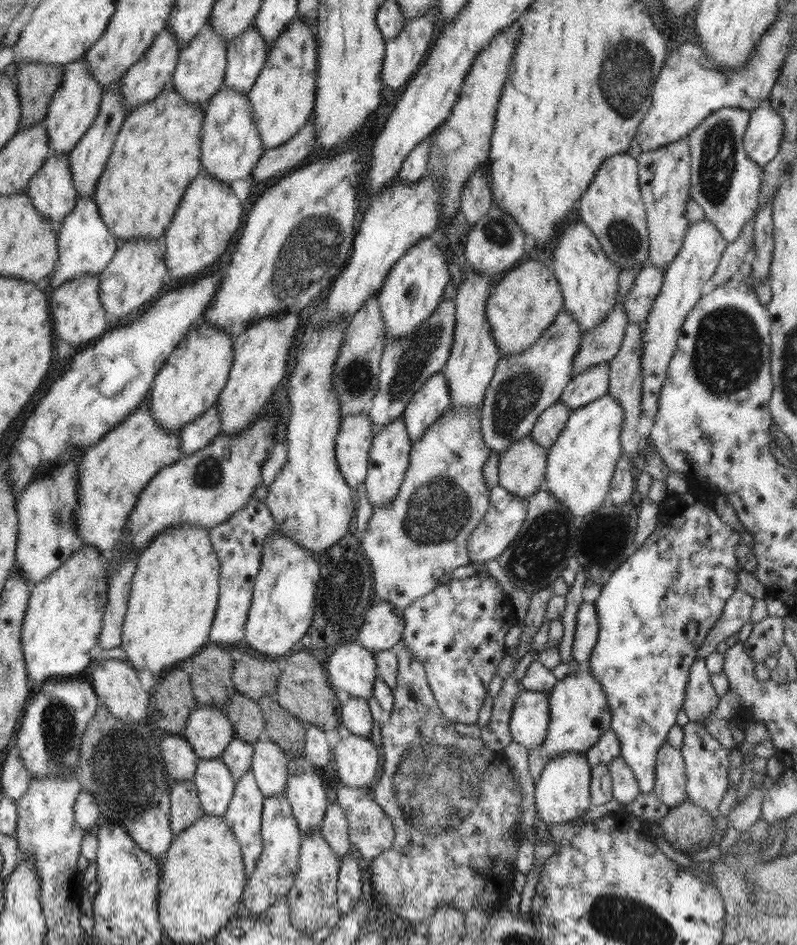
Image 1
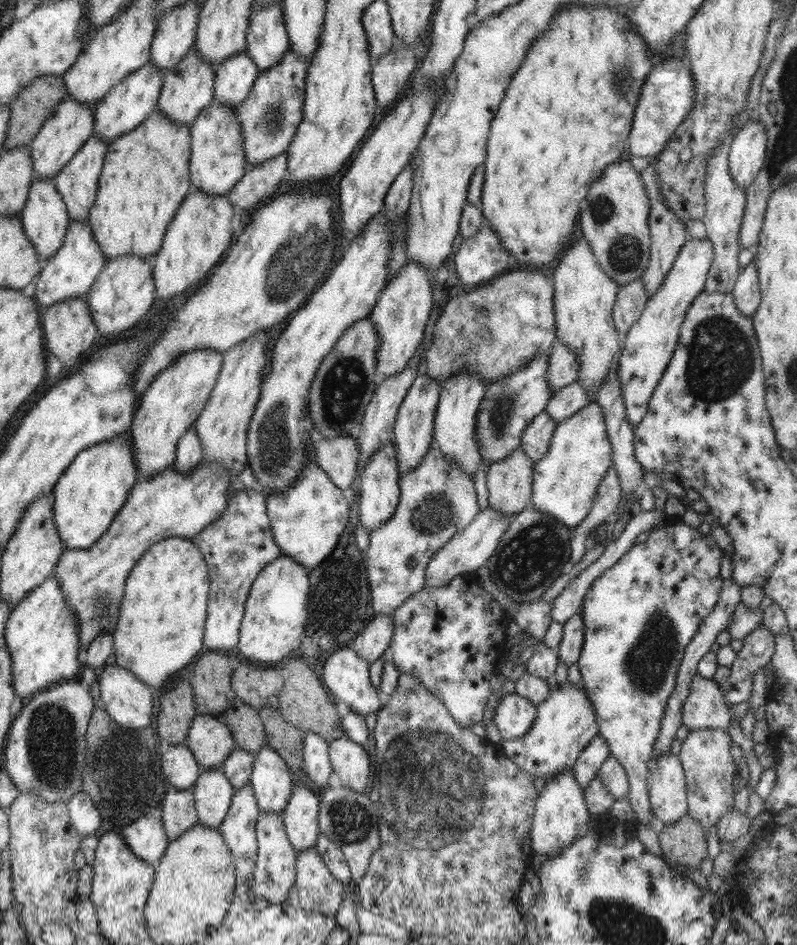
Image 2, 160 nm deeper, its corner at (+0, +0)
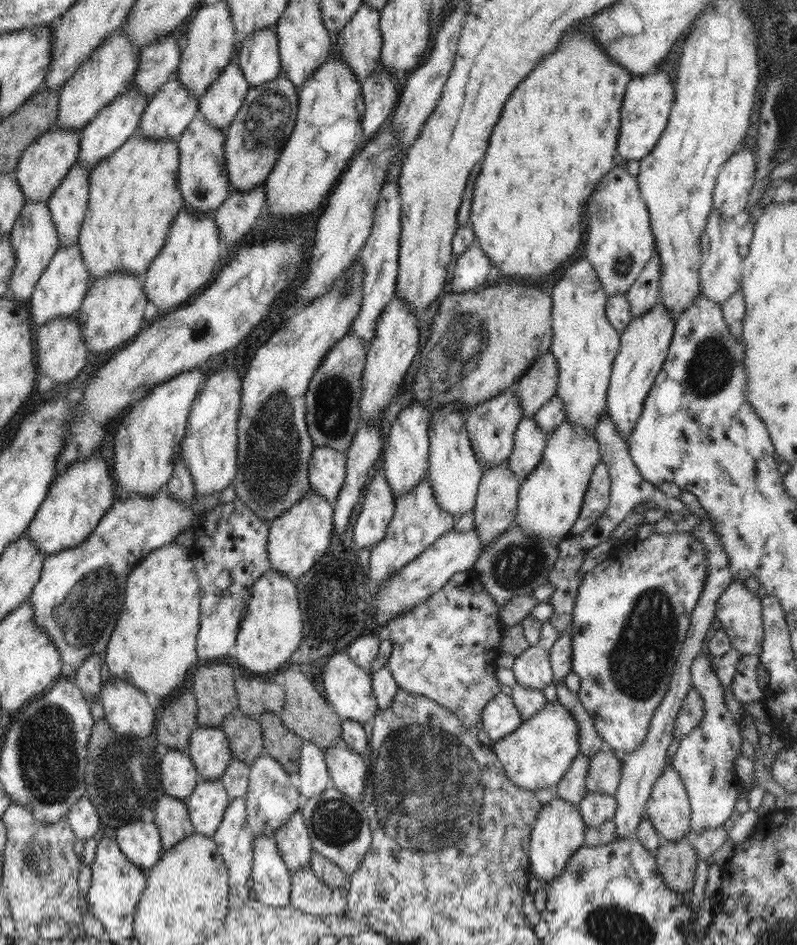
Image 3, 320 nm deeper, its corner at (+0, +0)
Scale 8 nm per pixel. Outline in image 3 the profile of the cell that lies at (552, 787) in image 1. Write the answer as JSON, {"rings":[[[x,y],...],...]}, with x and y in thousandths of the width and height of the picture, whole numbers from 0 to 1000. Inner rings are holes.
{"rings":[[[698,843],[679,854],[668,873],[664,893],[665,924],[684,937],[696,927],[705,925],[715,907],[733,894],[734,881],[738,878],[724,854],[725,851],[715,851]]]}

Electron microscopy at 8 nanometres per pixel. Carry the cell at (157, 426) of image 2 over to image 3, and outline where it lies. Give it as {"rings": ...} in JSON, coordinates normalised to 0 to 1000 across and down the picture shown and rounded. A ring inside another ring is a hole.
{"rings":[[[245,387],[233,394],[222,396],[218,400],[211,400],[208,404],[192,407],[188,415],[167,428],[163,436],[153,443],[143,463],[143,491],[141,491],[141,503],[144,512],[154,516],[161,523],[169,521],[176,525],[189,525],[193,527],[203,515],[213,508],[218,499],[220,487],[225,483],[228,468],[231,466],[235,442],[243,421],[252,413],[258,399]]]}

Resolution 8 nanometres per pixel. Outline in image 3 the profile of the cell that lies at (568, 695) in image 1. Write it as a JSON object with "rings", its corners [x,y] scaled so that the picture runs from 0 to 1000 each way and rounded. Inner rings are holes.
{"rings":[[[700,741],[688,743],[670,759],[655,764],[650,772],[621,784],[616,793],[645,831],[665,836],[694,836],[705,826],[726,797],[726,768],[720,757]]]}

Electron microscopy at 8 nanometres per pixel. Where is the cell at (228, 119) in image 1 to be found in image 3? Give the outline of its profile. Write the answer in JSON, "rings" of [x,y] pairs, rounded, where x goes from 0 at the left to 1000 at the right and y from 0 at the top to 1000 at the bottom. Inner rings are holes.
{"rings":[[[248,122],[221,147],[227,169],[223,180],[223,197],[226,206],[231,211],[231,222],[250,228],[261,226],[274,221],[286,210],[291,194],[289,194],[286,181],[284,181],[282,142],[284,138],[263,133],[255,123]]]}

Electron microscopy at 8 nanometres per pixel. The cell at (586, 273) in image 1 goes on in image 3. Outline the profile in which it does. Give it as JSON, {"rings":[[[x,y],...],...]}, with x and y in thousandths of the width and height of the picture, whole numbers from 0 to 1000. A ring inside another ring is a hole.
{"rings":[[[728,272],[708,287],[693,306],[691,315],[694,354],[689,370],[700,388],[696,419],[706,425],[706,436],[716,449],[747,457],[754,438],[759,436],[762,411],[779,358],[763,341],[759,329],[763,314],[737,272]]]}

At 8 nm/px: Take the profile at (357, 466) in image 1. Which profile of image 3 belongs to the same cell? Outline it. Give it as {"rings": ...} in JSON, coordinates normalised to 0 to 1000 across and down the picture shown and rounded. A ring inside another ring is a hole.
{"rings":[[[396,473],[386,492],[386,508],[390,519],[420,534],[434,504],[435,483],[418,474]]]}

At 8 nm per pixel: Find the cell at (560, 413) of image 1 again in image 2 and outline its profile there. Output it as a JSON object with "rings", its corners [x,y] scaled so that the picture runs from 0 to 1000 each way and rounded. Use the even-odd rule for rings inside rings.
{"rings":[[[684,434],[674,438],[661,449],[660,455],[655,458],[652,472],[659,481],[670,490],[675,489],[688,478],[698,450]]]}

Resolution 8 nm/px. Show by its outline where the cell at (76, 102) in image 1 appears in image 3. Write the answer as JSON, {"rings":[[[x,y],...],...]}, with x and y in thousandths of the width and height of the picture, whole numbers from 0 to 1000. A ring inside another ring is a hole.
{"rings":[[[69,132],[69,135],[51,142],[43,150],[39,150],[29,159],[24,174],[18,181],[20,192],[23,192],[33,213],[58,215],[68,201],[78,194],[78,189],[85,185],[85,181],[97,172],[98,161],[99,139],[92,138],[92,135]]]}

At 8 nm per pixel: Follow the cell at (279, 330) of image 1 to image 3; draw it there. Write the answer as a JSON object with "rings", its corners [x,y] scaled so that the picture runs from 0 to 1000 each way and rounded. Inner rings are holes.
{"rings":[[[294,388],[279,389],[258,400],[243,421],[228,468],[227,485],[242,506],[245,523],[280,520],[295,505],[299,487],[299,441],[304,421],[304,400]]]}

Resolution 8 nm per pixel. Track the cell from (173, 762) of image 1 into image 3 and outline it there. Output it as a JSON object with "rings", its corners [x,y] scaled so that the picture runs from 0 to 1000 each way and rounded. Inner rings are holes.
{"rings":[[[223,794],[203,798],[201,822],[205,838],[226,847],[235,847],[252,825],[237,799]]]}

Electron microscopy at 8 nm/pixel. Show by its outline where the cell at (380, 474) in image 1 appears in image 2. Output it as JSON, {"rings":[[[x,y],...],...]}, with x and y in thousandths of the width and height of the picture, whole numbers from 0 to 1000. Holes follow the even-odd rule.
{"rings":[[[489,468],[463,485],[454,498],[448,525],[449,530],[447,531],[450,544],[447,554],[453,554],[463,563],[479,557],[494,544],[501,532],[501,508],[503,503],[499,499],[498,491],[499,486],[496,479],[494,468]]]}

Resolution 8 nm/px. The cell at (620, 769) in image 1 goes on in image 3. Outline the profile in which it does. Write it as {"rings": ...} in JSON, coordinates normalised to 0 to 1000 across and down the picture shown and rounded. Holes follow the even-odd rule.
{"rings":[[[770,795],[749,796],[740,801],[735,835],[770,842],[780,823],[779,801]]]}

